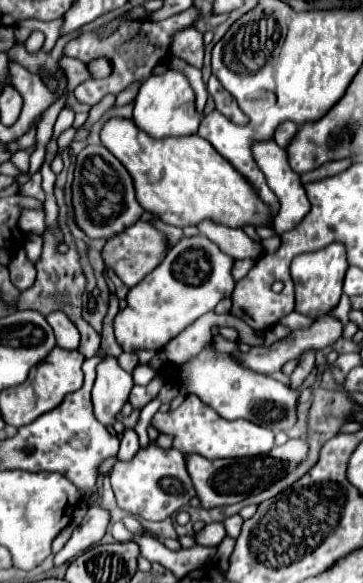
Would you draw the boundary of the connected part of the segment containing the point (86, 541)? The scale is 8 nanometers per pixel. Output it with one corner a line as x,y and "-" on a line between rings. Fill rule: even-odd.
101,506
89,508
89,512
83,518
81,526
77,526
73,530
73,536
63,546
63,550
59,554
55,554
55,566
61,566
61,564
73,560
81,552
85,552
87,548
91,548
93,544
97,544
105,536
107,526
109,526
109,520
111,520
109,510
105,510

